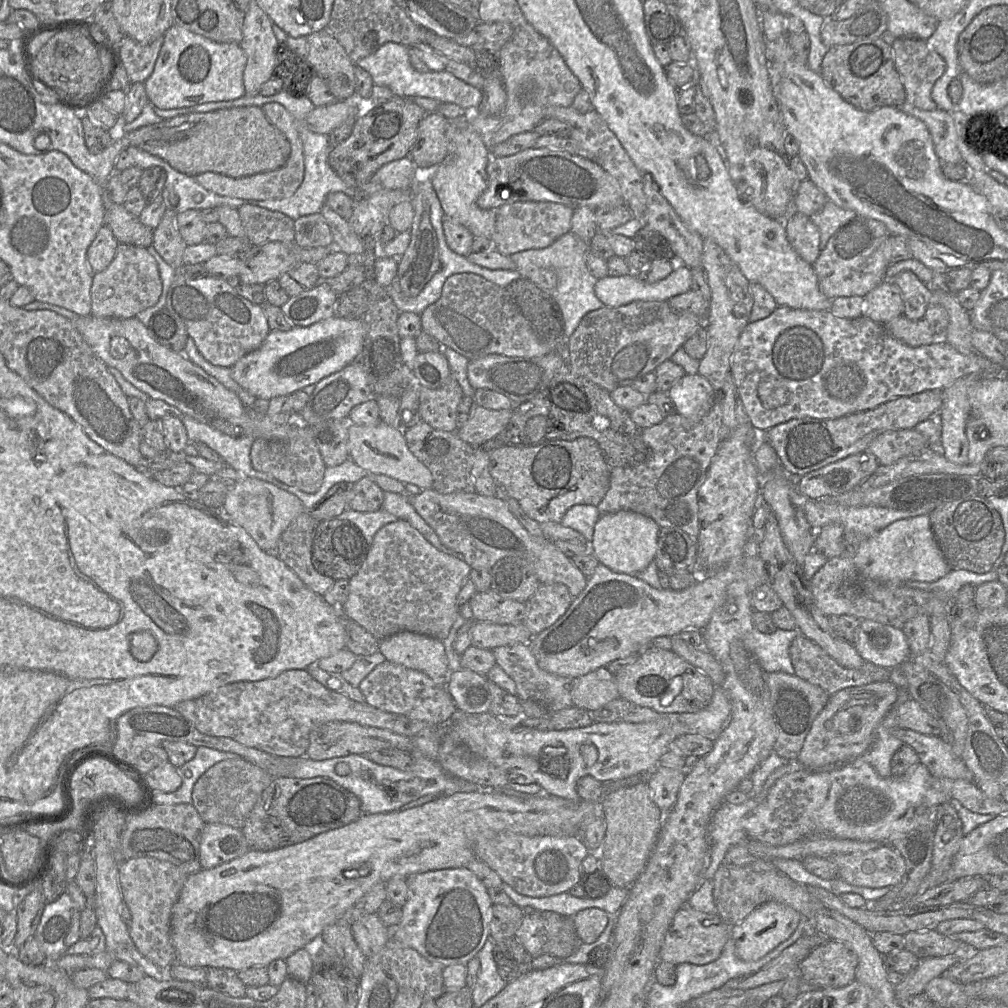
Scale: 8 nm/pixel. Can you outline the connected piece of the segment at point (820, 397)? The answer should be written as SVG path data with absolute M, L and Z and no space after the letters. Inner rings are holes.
M778 306L767 318L756 322L748 323L739 336L730 360L730 373L737 388L743 410L749 418L752 427L760 433L764 433L768 429L787 422L795 418L811 417L815 419L837 419L857 412L874 409L882 403L896 399L900 396L911 396L926 390L942 390L960 377L970 374L979 376L1002 376L1004 370L998 364L990 361L981 354L964 355L958 352L954 347L944 341L937 339L929 345L911 347L894 338L884 327L884 324L875 323L871 319L861 316L858 318L839 318L833 315L829 310L805 310L793 309L787 306ZM765 377L775 377L781 381L788 390L788 401L781 407L776 409L766 409L759 397L757 387L761 379Z

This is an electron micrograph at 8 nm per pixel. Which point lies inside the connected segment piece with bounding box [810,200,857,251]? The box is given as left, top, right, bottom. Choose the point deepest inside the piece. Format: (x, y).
(830, 218)

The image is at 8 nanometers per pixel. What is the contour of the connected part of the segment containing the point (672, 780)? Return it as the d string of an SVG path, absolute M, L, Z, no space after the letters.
M660 765L652 773L649 780L651 797L663 812L668 813L673 808L685 777L684 771Z

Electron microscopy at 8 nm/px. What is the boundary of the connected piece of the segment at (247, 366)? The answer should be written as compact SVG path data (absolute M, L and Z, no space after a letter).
M331 316L310 326L294 326L289 331L270 331L261 346L232 365L233 379L250 395L270 400L290 395L351 364L361 355L366 335L362 318Z

